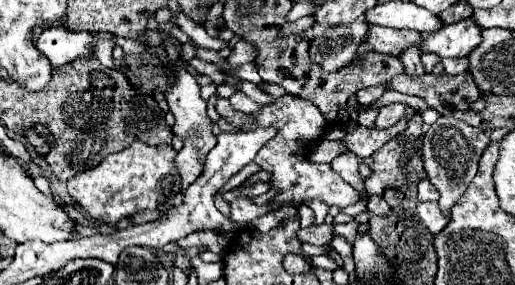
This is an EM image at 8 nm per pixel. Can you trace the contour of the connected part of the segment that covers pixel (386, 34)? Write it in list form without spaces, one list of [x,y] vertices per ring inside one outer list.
[[[368,25],[368,35],[360,43],[362,51],[378,51],[378,53],[390,53],[400,57],[400,53],[410,47],[420,43],[420,33],[418,31],[408,31],[408,29],[392,29],[392,27],[378,27],[378,25]]]

